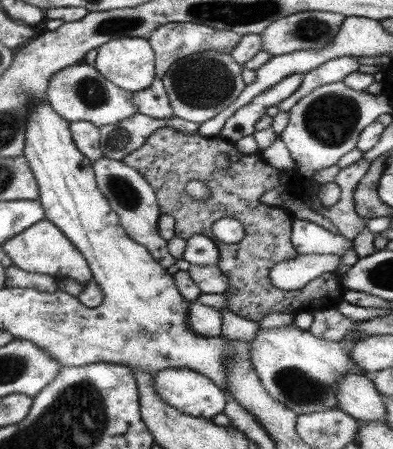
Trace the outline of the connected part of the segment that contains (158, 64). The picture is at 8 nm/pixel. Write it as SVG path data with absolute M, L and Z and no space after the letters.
M166 23L150 32L148 43L154 56L154 75L159 80L170 64L177 59L202 51L218 51L218 53L230 54L234 45L240 41L241 35L232 31L213 29L206 25L196 23Z

